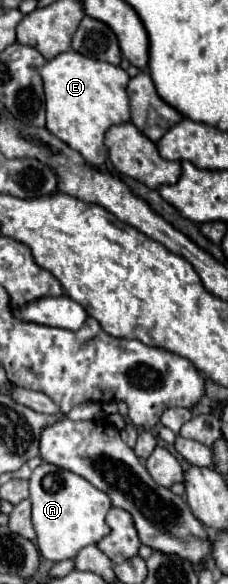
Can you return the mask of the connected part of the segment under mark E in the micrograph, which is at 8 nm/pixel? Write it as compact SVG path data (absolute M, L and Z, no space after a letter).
M74 49L46 61L38 71L46 95L46 129L82 153L90 165L104 165L108 161L108 147L104 145L106 129L130 121L130 101L126 93L128 73L122 67L84 57Z

